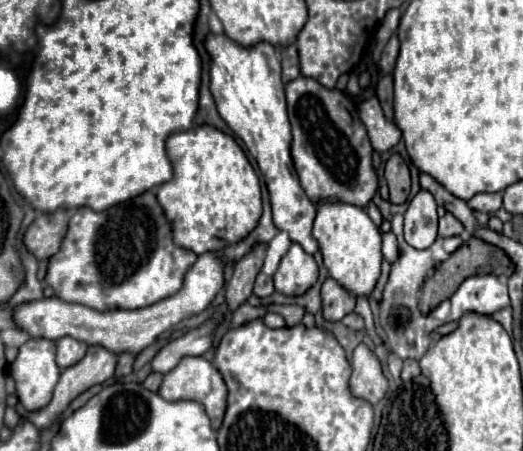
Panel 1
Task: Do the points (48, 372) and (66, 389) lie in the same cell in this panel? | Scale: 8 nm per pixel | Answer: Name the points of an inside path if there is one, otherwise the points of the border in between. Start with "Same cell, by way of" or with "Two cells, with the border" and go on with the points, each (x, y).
Two cells, with the border (24, 412), (38, 411), (38, 409), (42, 409), (42, 407), (46, 407), (50, 403), (54, 389), (59, 381), (61, 370)

